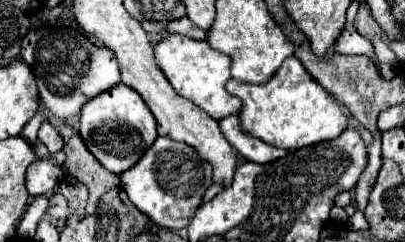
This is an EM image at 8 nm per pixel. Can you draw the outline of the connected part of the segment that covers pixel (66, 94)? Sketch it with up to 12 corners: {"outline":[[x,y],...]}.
{"outline":[[69,26],[23,38],[43,110],[21,132],[71,120],[121,82],[109,48]]}

